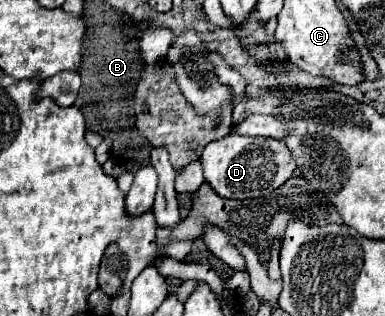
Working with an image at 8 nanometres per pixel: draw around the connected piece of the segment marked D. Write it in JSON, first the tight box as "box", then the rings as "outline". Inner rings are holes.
{"box":[201,132,297,200],"outline":[[[231,132],[229,136],[209,142],[201,154],[201,164],[205,172],[205,180],[221,198],[233,200],[251,200],[265,198],[287,178],[291,178],[297,170],[297,162],[293,154],[281,140],[261,138],[261,136],[239,136]]]}

